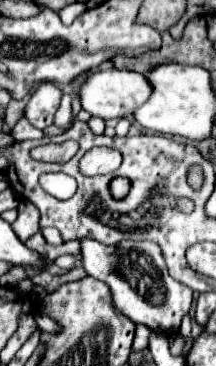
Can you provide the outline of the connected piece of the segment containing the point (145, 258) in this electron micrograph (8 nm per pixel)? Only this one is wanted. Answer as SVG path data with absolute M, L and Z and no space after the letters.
M80 238L80 256L86 274L108 284L118 310L136 324L146 324L154 332L170 332L180 326L182 316L190 310L192 290L170 278L162 248L156 242L122 240L116 246L106 246L90 238Z

